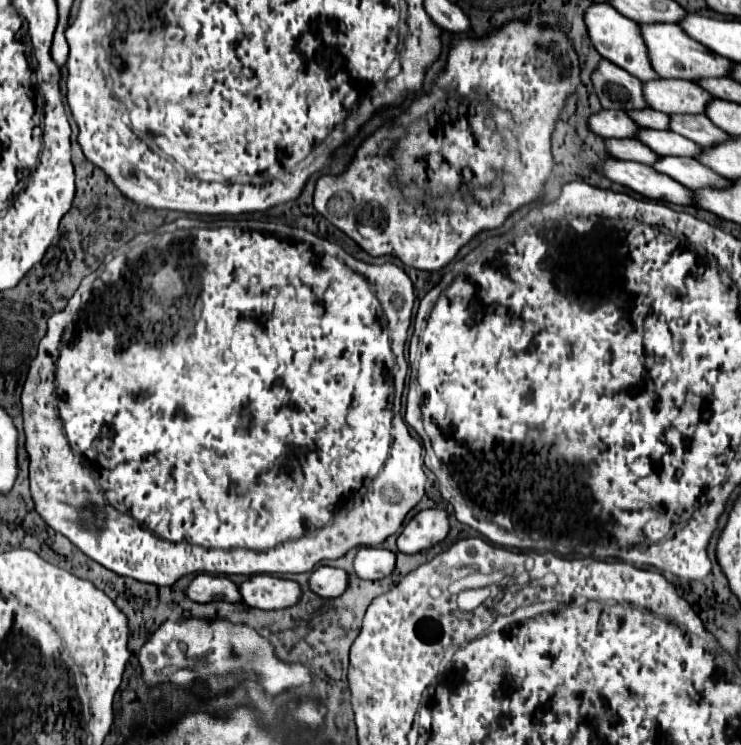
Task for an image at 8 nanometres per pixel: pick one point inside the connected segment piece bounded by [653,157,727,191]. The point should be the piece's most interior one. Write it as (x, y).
(693, 175)

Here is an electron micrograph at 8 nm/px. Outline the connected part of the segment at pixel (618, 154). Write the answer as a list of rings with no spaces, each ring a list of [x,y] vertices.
[[[607,139],[605,145],[607,145],[607,151],[615,159],[635,161],[635,163],[643,163],[643,165],[651,165],[651,163],[655,163],[655,159],[659,159],[659,155],[655,155],[655,151],[651,151],[645,143],[639,143],[637,139]]]

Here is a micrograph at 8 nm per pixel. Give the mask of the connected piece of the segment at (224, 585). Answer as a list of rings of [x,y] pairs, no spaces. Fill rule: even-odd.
[[[197,575],[187,587],[187,597],[197,603],[211,603],[211,601],[239,603],[241,601],[237,585],[231,579],[217,577],[217,575]]]

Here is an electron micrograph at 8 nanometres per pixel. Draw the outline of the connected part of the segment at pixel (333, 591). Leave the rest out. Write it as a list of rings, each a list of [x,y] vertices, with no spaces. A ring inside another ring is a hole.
[[[319,567],[317,571],[311,573],[309,585],[319,597],[329,597],[335,599],[339,597],[349,583],[349,575],[343,569],[335,567]]]

